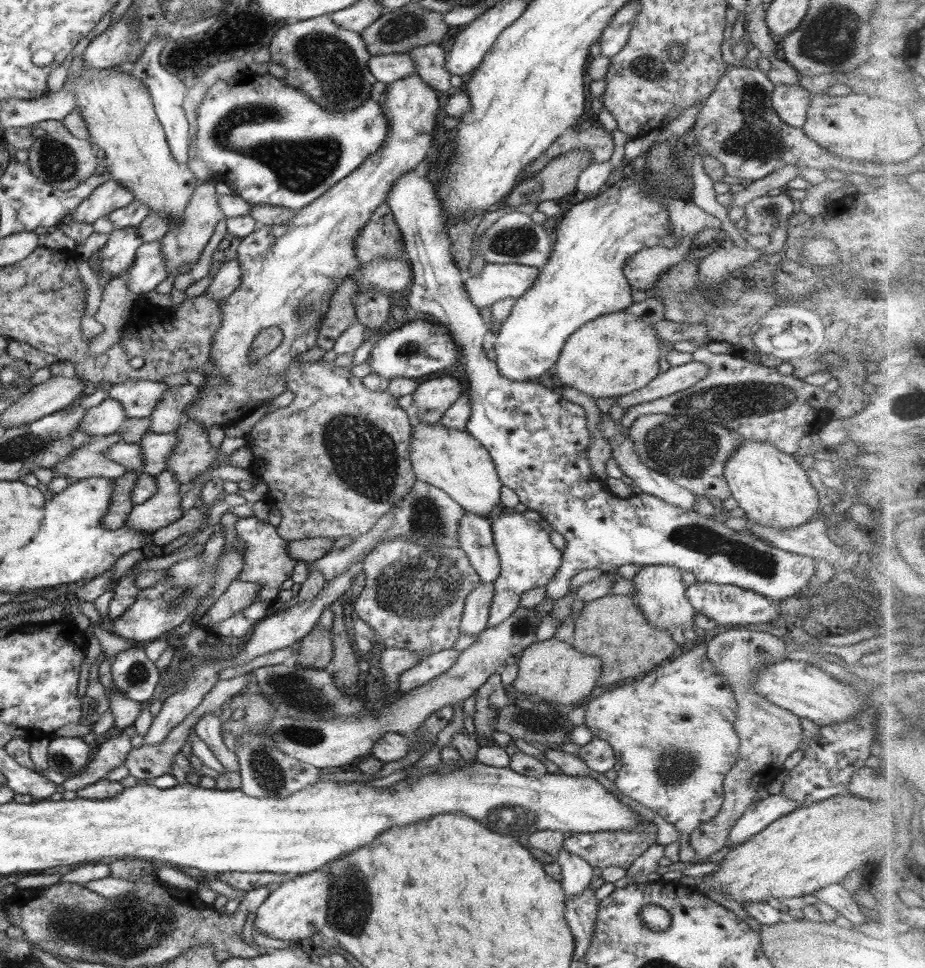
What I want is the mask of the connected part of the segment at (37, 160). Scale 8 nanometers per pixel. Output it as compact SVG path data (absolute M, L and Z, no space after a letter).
M61 120L44 121L39 125L40 128L46 130L46 135L36 137L32 146L28 148L29 161L27 162L32 174L38 180L59 190L68 191L77 188L82 182L94 175L101 158L100 155L92 152L90 141L80 140L70 134Z

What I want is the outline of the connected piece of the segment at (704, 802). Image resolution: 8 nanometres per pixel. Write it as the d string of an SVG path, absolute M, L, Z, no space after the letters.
M699 640L684 649L682 656L662 663L632 684L606 691L584 703L586 726L592 735L606 740L614 749L617 762L624 764L614 781L620 794L644 804L677 828L681 835L679 860L682 862L696 860L695 850L687 843L689 834L712 820L722 808L724 778L738 760L741 743L734 730L736 698L728 682L714 673L714 666L705 655L706 646L707 643Z

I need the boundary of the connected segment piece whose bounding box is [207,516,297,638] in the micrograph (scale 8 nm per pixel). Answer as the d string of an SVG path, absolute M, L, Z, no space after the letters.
M257 517L241 518L235 524L237 540L239 543L245 544L243 550L244 565L239 572L238 577L243 581L260 583L261 589L255 601L247 606L242 612L227 618L213 622L207 628L208 634L213 634L218 638L221 636L234 636L234 638L242 638L250 632L256 624L264 620L268 616L268 610L278 600L278 593L282 589L282 582L291 578L293 568L296 566L297 560L291 557L287 549L287 541L279 537L277 527L273 526L270 521L262 521Z

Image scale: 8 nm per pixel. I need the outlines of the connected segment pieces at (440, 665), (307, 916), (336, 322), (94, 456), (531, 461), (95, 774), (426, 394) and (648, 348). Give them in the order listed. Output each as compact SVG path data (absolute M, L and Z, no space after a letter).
M447 649L428 656L428 658L425 658L410 670L406 670L400 676L400 689L408 693L410 690L414 690L414 688L419 688L427 684L430 680L435 679L436 676L444 674L446 670L449 670L456 663L461 652L454 649Z
M324 869L288 877L263 900L255 911L252 926L270 938L299 943L303 938L317 938L319 931L327 925L328 899L332 880Z
M344 279L331 296L329 310L324 315L324 322L322 322L316 341L316 346L325 350L322 359L327 362L335 361L338 356L332 350L336 339L357 321L351 304L351 297L356 289L357 282L354 279Z
M118 433L94 438L92 442L78 447L72 455L68 455L50 470L54 476L72 476L76 480L92 477L118 478L127 472L126 466L106 458L104 451L121 440L122 437Z
M420 169L410 171L407 174L404 174L404 177L400 177L398 181L396 181L396 185L392 187L390 193L388 193L388 197L384 200L385 204L390 206L390 210L392 212L395 223L398 225L398 229L400 235L402 235L402 239L404 239L404 245L406 248L407 260L409 260L409 265L411 268L411 278L412 278L412 286L410 286L410 294L406 297L406 301L408 301L408 310L406 310L406 319L410 321L410 319L417 319L416 315L428 314L433 316L438 320L438 323L442 323L445 327L448 327L448 330L451 332L453 341L459 346L461 350L461 358L460 362L464 365L464 370L466 372L466 376L468 377L468 382L470 382L470 389L468 390L468 394L470 397L470 406L471 406L471 415L466 427L466 431L468 434L471 434L480 444L485 448L485 450L489 453L489 456L494 461L499 479L504 486L508 486L508 488L512 488L514 492L519 496L519 502L527 506L527 510L535 510L540 514L540 516L551 524L553 530L559 532L564 536L566 541L566 546L561 550L561 563L556 571L556 574L550 579L550 582L546 585L546 596L545 598L552 598L552 600L559 600L560 597L563 597L568 591L570 586L570 579L574 578L578 572L582 572L582 570L588 570L588 568L600 568L604 573L614 573L619 566L623 564L639 564L639 565L670 565L678 567L680 570L690 570L693 572L694 576L696 576L696 580L698 582L713 582L717 585L734 585L743 588L744 590L752 590L752 592L756 592L756 594L761 594L772 601L778 601L782 598L788 598L788 596L792 596L792 594L796 594L796 592L800 592L806 584L809 583L809 580L812 578L812 575L815 572L815 559L802 556L800 554L792 554L791 552L776 548L772 546L770 543L766 543L759 538L756 538L754 535L748 532L738 532L729 528L728 525L721 521L716 521L715 519L711 519L710 517L706 517L704 515L699 516L698 513L694 510L686 510L685 508L680 508L679 506L674 506L669 502L664 502L661 498L656 498L651 494L641 493L639 495L633 494L630 498L626 495L619 495L615 493L611 493L611 489L607 489L602 480L598 478L594 474L592 467L586 457L586 451L588 451L588 447L591 441L591 432L588 426L588 419L586 418L586 411L583 406L579 404L574 404L574 402L570 402L567 397L561 395L556 389L550 389L546 386L542 385L542 383L538 383L535 381L515 381L509 378L506 378L497 367L496 362L488 359L486 357L486 353L484 353L484 349L482 348L482 340L484 340L484 334L488 332L488 326L486 322L480 316L480 308L474 306L472 304L472 300L469 297L468 291L465 287L465 279L466 275L464 270L462 270L453 259L452 252L450 252L450 247L452 247L452 242L450 242L450 236L448 236L448 230L450 222L444 218L444 210L442 210L442 204L440 204L440 200L438 200L438 196L436 196L436 192L434 192L434 184L432 181L428 180L426 176L423 175L423 171Z
M126 733L114 734L106 740L104 744L97 744L97 751L94 759L89 763L79 775L67 777L62 784L66 792L76 792L80 788L86 788L90 784L96 784L114 768L123 765L128 753L132 750L131 737Z
M454 377L432 378L413 392L412 415L423 423L438 423L444 413L460 398L462 382Z
M630 312L606 314L583 324L563 344L555 364L562 386L569 386L589 397L610 398L644 388L661 371L658 365L661 340L656 329Z

